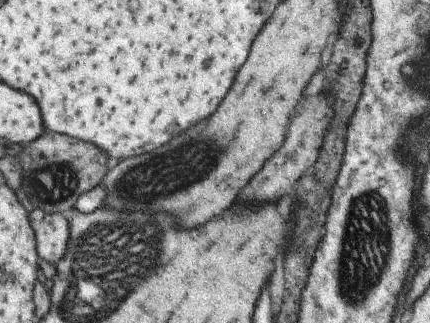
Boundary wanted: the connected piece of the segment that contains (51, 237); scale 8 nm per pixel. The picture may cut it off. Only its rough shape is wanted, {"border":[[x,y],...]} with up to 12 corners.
{"border":[[28,213],[36,253],[54,265],[69,240],[67,215]]}

